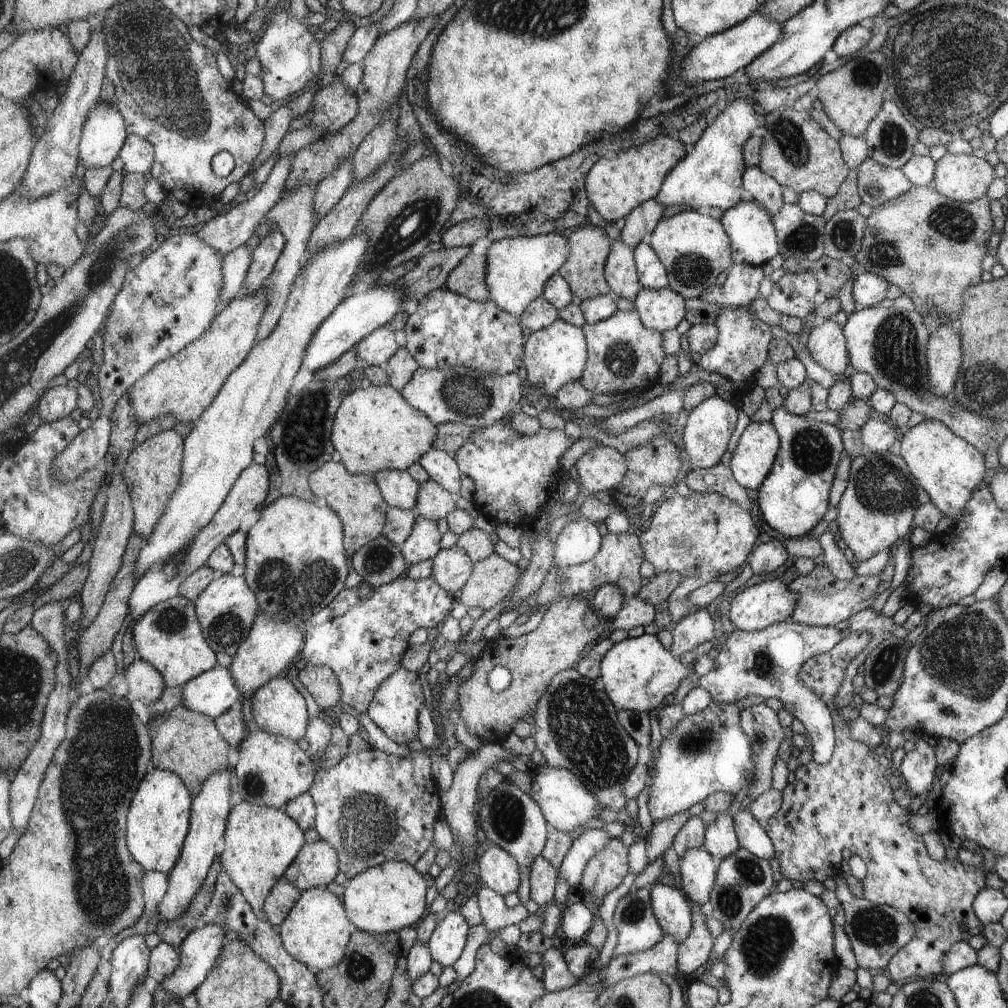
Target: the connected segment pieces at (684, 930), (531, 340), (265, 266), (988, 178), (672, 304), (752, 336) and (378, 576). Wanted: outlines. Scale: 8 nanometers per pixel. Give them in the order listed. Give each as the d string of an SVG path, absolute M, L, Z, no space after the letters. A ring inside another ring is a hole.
M669 880L661 881L651 888L651 905L664 934L684 942L693 925L688 896Z
M558 318L546 328L529 333L523 361L527 370L527 385L539 389L546 404L551 404L565 384L579 381L586 370L586 334L582 327Z
M280 231L266 235L252 253L249 271L243 282L243 294L253 295L265 286L265 280L272 274L276 261L282 254L286 239Z
M947 152L935 162L932 186L953 201L971 203L986 195L994 178L994 167L985 159Z
M643 288L632 301L635 310L642 317L643 324L658 332L676 328L684 320L684 300L680 293L673 289Z
M746 307L723 308L715 322L719 329L716 344L705 352L698 362L697 368L720 374L723 380L728 380L739 387L739 384L752 384L754 374L768 360L768 346L771 346L772 330L759 317L755 317Z
M383 534L353 553L350 562L352 568L362 576L363 584L370 587L379 587L402 577L408 568L400 545Z

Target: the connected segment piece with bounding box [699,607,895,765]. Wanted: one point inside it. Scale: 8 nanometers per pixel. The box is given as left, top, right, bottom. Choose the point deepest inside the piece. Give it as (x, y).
(766, 663)

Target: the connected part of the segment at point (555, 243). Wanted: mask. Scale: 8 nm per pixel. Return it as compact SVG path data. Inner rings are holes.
M548 233L533 237L501 236L498 240L492 239L487 251L487 284L491 292L491 300L500 308L520 316L528 303L542 296L543 288L558 272L558 268L570 258L569 242L562 234Z

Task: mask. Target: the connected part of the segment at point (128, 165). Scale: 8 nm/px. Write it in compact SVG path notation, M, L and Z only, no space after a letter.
M128 134L120 158L124 163L124 172L148 176L155 159L155 150L144 137Z

